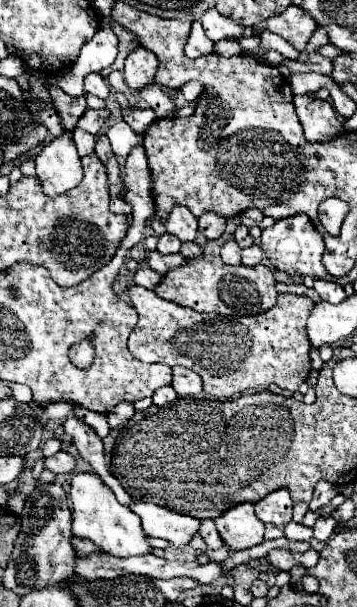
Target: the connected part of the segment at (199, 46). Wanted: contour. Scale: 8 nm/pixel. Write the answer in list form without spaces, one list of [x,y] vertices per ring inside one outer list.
[[[193,22],[189,40],[185,44],[185,54],[189,58],[197,58],[197,56],[203,56],[203,54],[213,52],[213,46],[215,46],[215,42],[205,36],[205,30],[203,30],[201,22]]]

